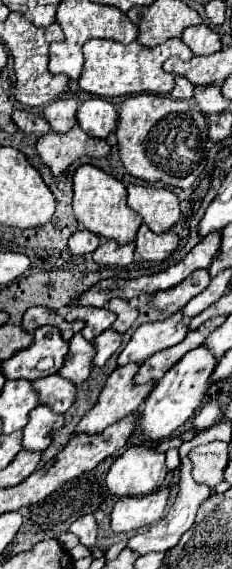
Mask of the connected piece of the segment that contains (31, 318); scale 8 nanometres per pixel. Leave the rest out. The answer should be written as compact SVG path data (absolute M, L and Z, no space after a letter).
M31 307L31 309L23 315L23 323L21 323L21 325L23 325L25 331L35 331L35 329L41 327L41 325L55 325L55 327L59 327L61 337L63 337L65 341L69 341L71 335L73 335L71 325L69 325L63 317L59 317L55 311L45 309L45 307Z

